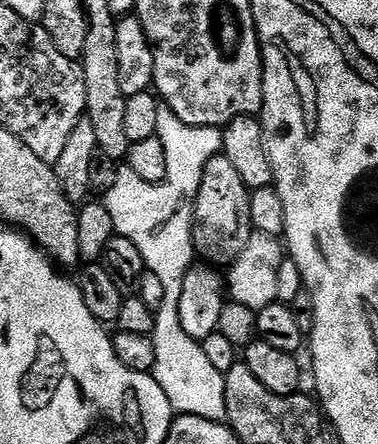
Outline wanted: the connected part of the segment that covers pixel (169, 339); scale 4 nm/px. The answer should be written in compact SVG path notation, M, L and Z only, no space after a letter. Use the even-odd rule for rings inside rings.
M161 107L158 114L156 137L166 146L166 178L160 184L147 184L134 174L127 166L121 167L117 174L114 186L103 197L102 203L108 208L113 219L115 235L130 238L134 246L138 246L138 254L142 254L144 267L149 272L158 274L162 278L162 306L155 309L156 328L151 338L156 351L156 367L154 375L158 386L166 394L173 413L182 416L197 416L207 420L223 421L226 417L226 394L224 393L224 373L214 370L214 366L206 358L204 345L195 340L183 330L179 324L178 302L182 293L183 279L194 264L194 249L192 246L192 205L196 203L198 186L202 182L202 174L206 170L206 162L210 158L222 154L230 158L234 170L242 178L242 182L250 190L254 188L273 187L272 163L266 150L264 141L264 125L255 116L239 116L224 125L222 132L219 128L203 128L202 126L190 126L182 122L182 118L174 115L168 107Z

